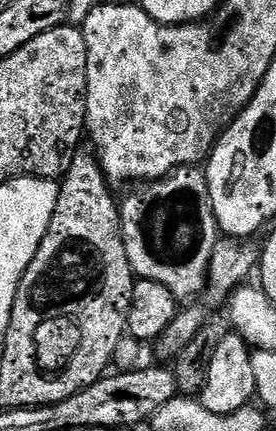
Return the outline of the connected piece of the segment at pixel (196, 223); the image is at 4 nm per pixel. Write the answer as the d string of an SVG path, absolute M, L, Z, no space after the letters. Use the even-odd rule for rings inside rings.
M197 165L192 167L179 167L169 175L164 175L161 179L154 179L138 187L141 188L139 188L138 191L131 192L125 200L122 198L119 203L119 210L121 213L121 232L123 233L123 241L125 242L125 248L127 249L127 261L131 261L133 274L138 280L150 279L151 281L165 285L167 289L174 294L174 297L178 301L192 300L189 299L192 295L197 295L200 291L202 294L202 292L206 290L207 280L209 278L209 255L213 252L214 246L219 238L217 218L213 212L211 197L209 196L209 176L200 166Z

